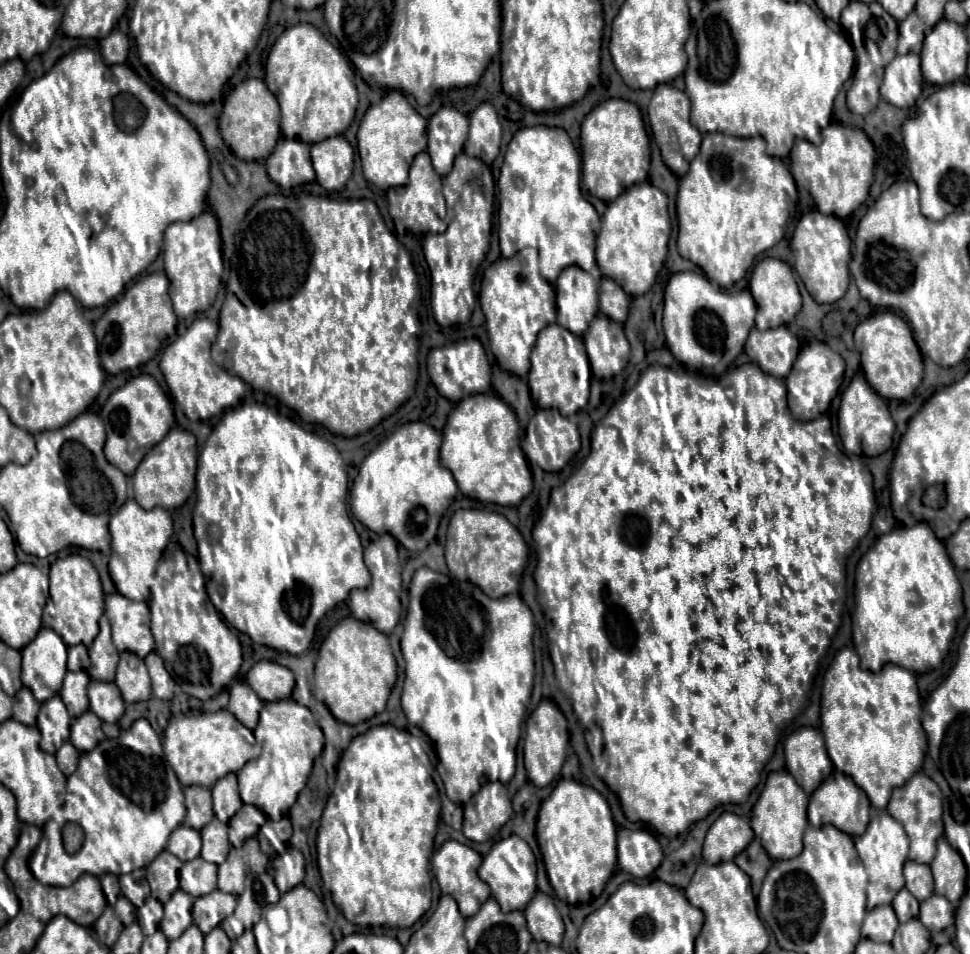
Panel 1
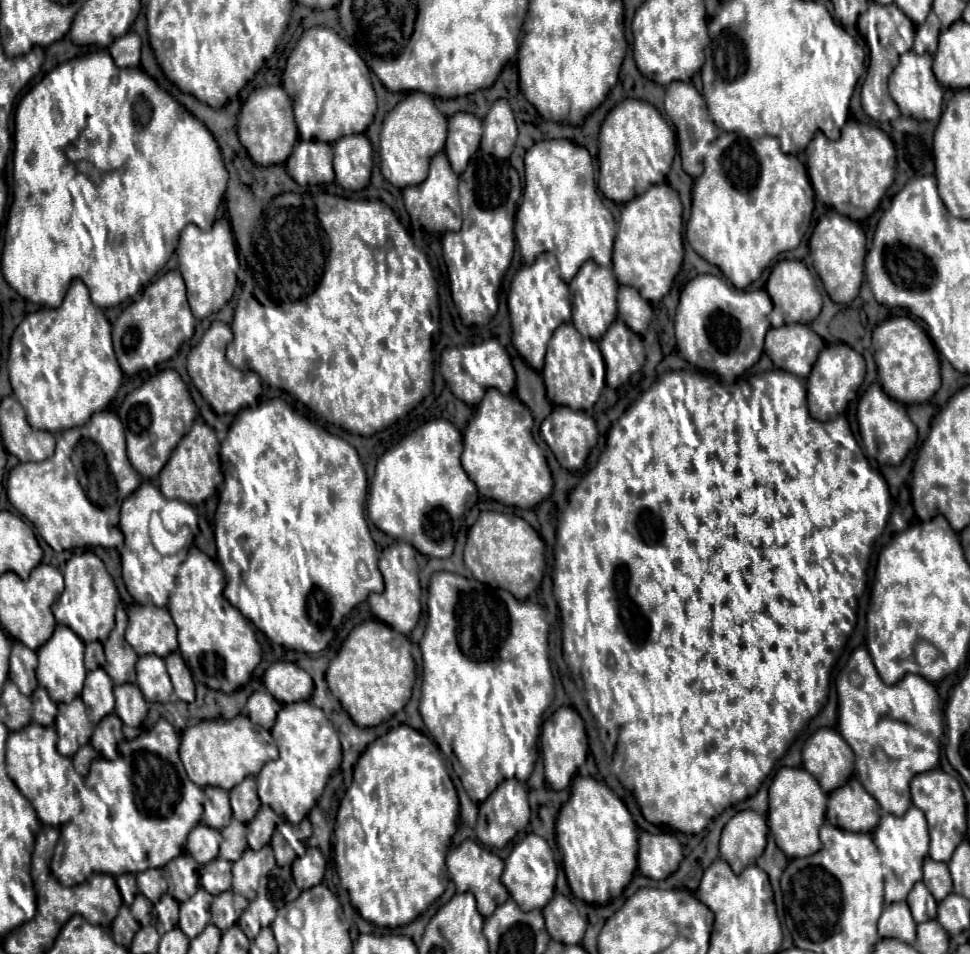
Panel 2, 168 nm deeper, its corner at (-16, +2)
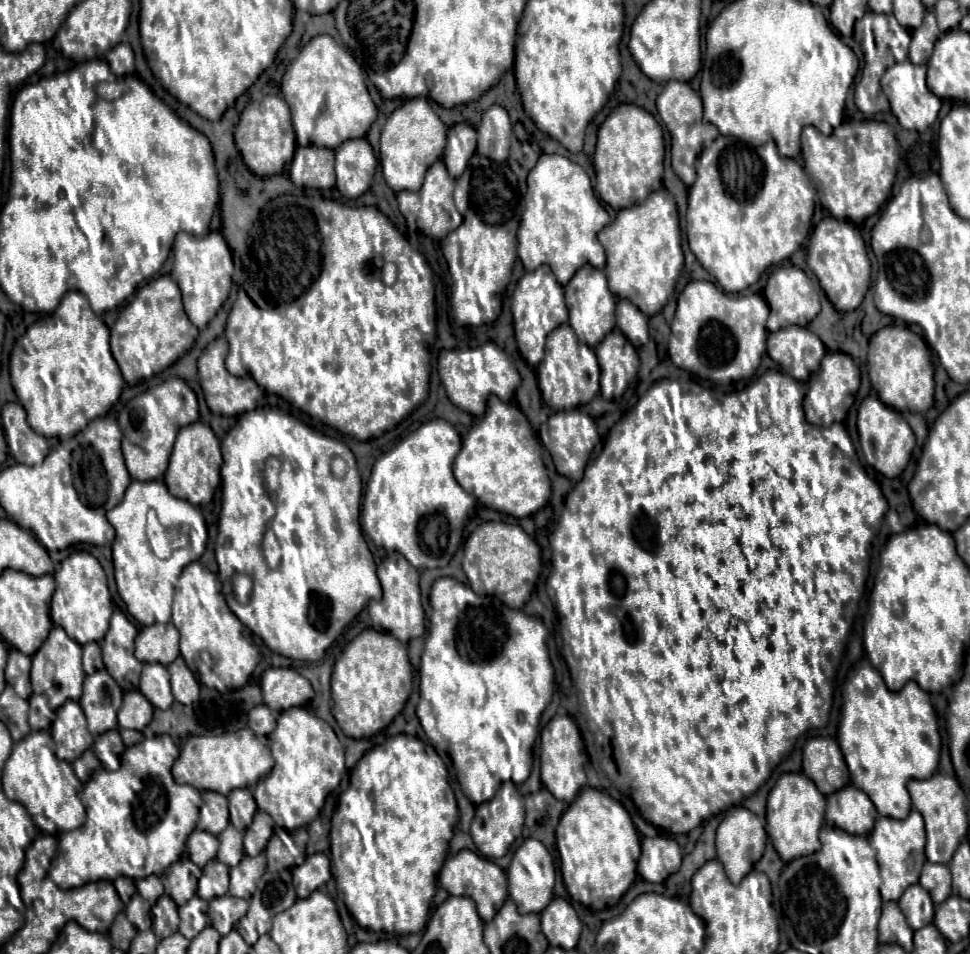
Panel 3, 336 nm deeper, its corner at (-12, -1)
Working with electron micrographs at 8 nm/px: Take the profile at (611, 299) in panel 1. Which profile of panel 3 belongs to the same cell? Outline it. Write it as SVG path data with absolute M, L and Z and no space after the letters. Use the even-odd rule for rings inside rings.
M618 300L615 312L618 328L624 332L624 336L636 348L644 346L648 342L648 318L628 300Z

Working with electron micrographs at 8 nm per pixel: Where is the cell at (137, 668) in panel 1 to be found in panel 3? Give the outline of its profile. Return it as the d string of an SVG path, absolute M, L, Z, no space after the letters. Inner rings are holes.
M144 664L142 676L140 676L140 692L152 702L156 708L170 708L174 698L170 690L170 678L168 670L162 664Z

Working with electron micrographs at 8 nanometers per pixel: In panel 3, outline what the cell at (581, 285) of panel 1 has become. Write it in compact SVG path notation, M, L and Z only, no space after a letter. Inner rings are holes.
M586 264L574 274L574 278L564 286L564 290L566 290L566 306L570 310L572 330L576 332L580 342L594 348L616 326L616 316L614 316L616 298L608 290L606 274L598 268L592 268L590 264Z

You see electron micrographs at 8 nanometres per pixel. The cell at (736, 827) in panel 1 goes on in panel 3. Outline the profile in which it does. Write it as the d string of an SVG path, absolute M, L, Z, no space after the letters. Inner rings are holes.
M736 806L730 812L726 812L724 820L718 826L716 848L718 848L718 860L722 862L728 880L732 884L738 884L752 870L752 858L758 860L762 856L764 844L766 844L766 830L754 812L746 810L744 806Z

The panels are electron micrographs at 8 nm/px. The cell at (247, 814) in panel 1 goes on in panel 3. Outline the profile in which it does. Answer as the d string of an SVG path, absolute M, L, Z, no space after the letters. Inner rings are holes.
M258 812L254 822L246 828L244 834L244 850L248 856L258 856L264 852L270 836L274 832L274 820L266 812Z

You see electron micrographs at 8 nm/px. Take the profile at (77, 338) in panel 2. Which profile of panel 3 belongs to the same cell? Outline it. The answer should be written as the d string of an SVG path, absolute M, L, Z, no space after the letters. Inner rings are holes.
M78 290L66 292L54 314L32 324L26 334L16 340L10 356L10 379L20 404L28 412L28 424L46 438L62 438L80 432L90 420L100 418L110 410L124 386L120 368L110 352L110 330L90 310L86 296Z

